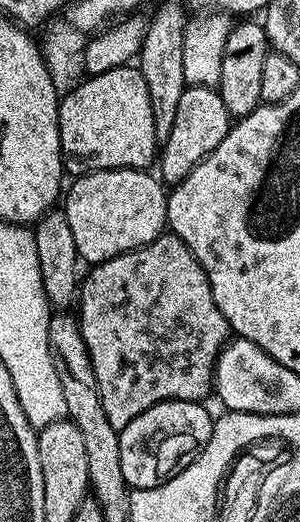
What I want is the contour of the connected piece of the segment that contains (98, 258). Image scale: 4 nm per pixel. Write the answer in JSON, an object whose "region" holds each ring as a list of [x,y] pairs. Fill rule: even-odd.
{"region":[[[97,169],[72,180],[75,182],[71,190],[70,185],[66,190],[61,208],[69,219],[79,256],[88,266],[100,265],[163,236],[167,223],[167,193],[164,182],[151,175],[142,169]]]}

